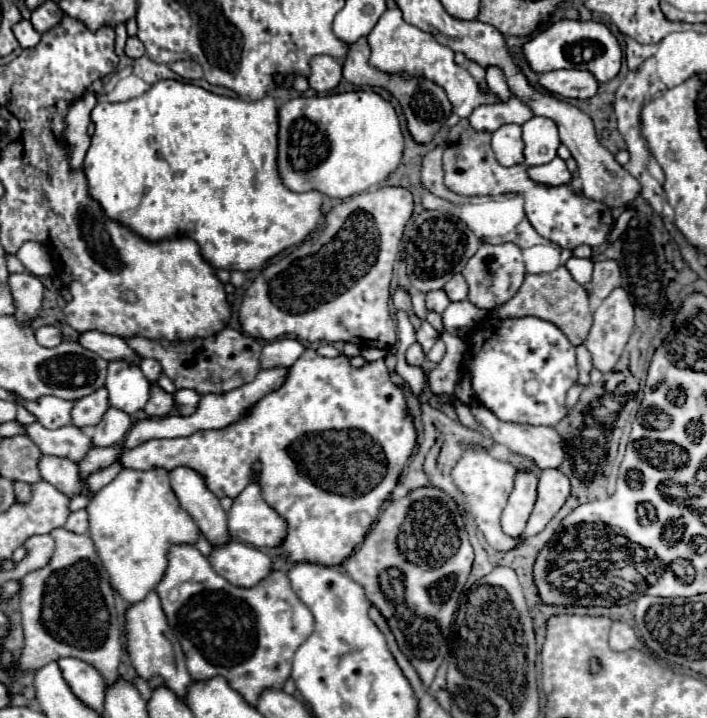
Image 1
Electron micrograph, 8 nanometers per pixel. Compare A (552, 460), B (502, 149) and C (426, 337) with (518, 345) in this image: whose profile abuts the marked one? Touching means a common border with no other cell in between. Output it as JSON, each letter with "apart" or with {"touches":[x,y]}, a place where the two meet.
{"A":{"touches":[511,421]},"B":"apart","C":"apart"}

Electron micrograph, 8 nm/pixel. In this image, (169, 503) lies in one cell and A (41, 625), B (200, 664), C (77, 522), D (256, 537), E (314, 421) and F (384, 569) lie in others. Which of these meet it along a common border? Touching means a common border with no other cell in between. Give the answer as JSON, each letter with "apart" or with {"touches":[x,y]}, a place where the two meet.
{"A":{"touches":[100,563]},"B":{"touches":[167,560]},"C":{"touches":[87,520]},"D":"apart","E":{"touches":[146,468]},"F":"apart"}

